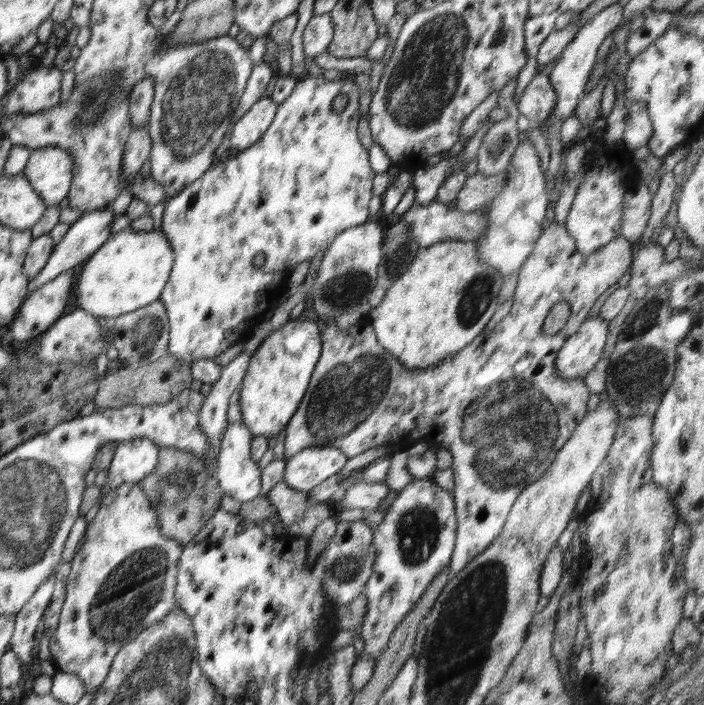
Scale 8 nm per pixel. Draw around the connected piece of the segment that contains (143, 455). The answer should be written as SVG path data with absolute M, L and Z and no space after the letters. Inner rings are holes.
M135 438L132 440L127 440L126 442L120 441L118 443L118 447L116 447L116 451L114 452L114 457L112 458L112 463L110 467L107 469L108 476L107 476L107 483L104 484L101 488L105 485L109 486L110 489L107 490L111 491L112 489L117 489L118 486L124 483L131 483L136 484L140 482L145 476L148 476L154 468L156 467L156 462L158 461L158 450L159 447L154 444L149 438Z

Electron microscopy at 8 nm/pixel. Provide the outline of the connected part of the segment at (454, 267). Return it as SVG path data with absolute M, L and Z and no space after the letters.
M440 241L436 244L421 248L406 269L406 272L392 283L392 286L386 291L384 298L378 303L378 306L371 309L369 316L371 317L371 325L375 330L375 335L378 339L378 344L382 350L386 349L391 352L399 360L400 365L404 365L407 369L425 369L427 366L436 365L443 358L449 357L451 354L462 350L466 345L469 345L486 327L492 318L492 315L499 307L499 294L503 285L504 276L498 271L491 268L484 261L479 259L476 250L475 241Z

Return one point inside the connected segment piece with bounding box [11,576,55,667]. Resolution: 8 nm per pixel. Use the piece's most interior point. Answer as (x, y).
(26, 620)

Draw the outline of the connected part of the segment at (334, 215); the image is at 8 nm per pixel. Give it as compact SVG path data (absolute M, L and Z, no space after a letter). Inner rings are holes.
M320 74L317 77L303 75L298 78L294 90L286 97L286 100L277 106L277 111L271 125L266 129L262 138L258 139L252 146L246 150L240 150L234 157L229 157L218 166L209 168L198 180L195 180L188 187L184 188L177 196L170 199L164 206L162 214L163 231L170 239L174 255L173 267L167 283L164 285L159 299L164 303L164 308L168 313L168 322L170 325L169 345L167 352L181 358L186 363L192 363L198 359L216 359L227 348L236 344L239 338L247 339L258 323L266 318L266 312L274 305L281 296L286 294L288 280L292 276L298 262L311 260L316 252L325 252L331 245L331 242L343 230L353 226L364 224L370 220L368 214L368 204L372 198L374 170L369 163L369 151L366 150L360 142L357 128L360 119L359 110L360 88L354 83L351 77L339 80L326 80ZM336 96L348 96L347 106L344 106L340 112L331 109L331 104L336 100ZM264 254L264 264L254 266L254 256Z

